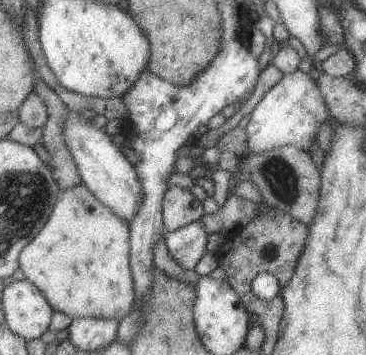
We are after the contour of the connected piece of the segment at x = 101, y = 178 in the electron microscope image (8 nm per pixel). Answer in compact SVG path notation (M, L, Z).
M68 111L66 114L62 124L62 140L78 168L83 185L94 195L94 198L109 208L114 216L130 224L144 196L134 166L128 162L119 148L114 146L104 129L96 128L91 120L84 120L79 111Z

